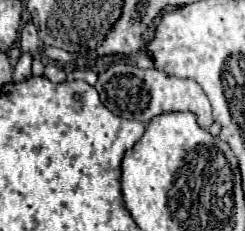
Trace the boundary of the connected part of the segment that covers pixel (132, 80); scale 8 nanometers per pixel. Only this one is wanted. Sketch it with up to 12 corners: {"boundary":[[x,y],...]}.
{"boundary":[[114,64],[94,86],[100,102],[148,124],[192,112],[212,126],[206,94],[192,80]]}

